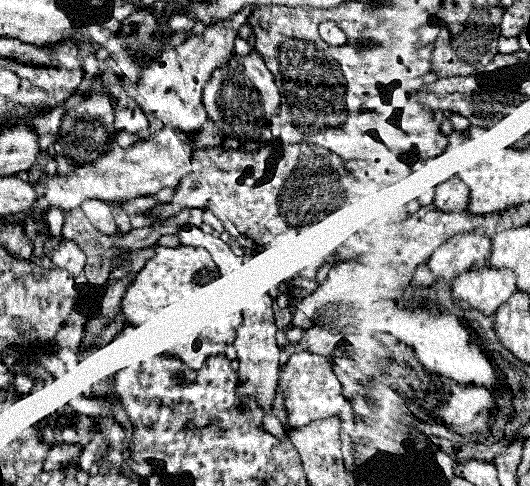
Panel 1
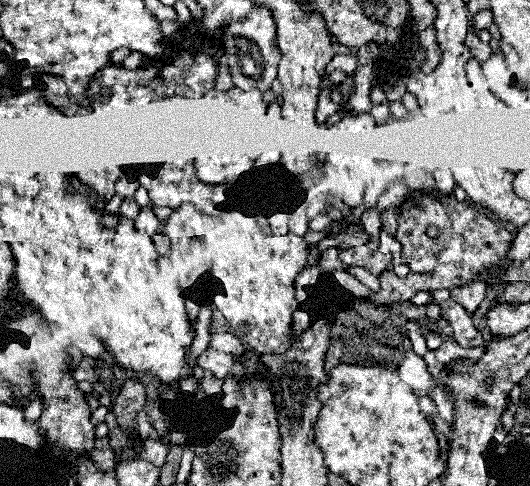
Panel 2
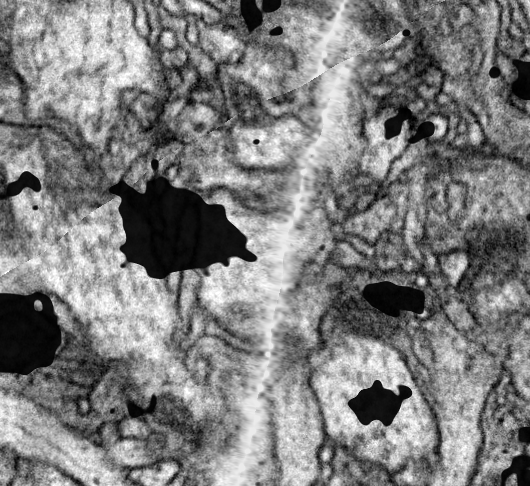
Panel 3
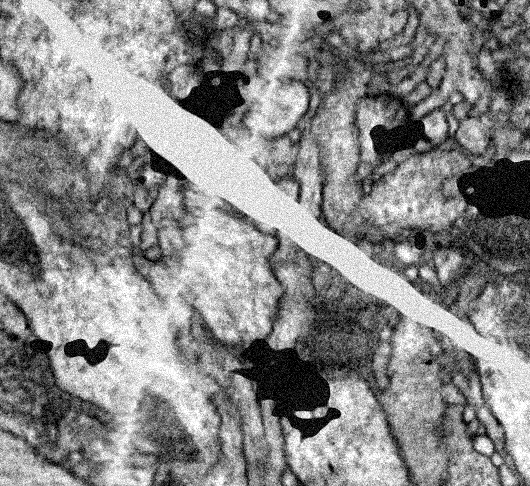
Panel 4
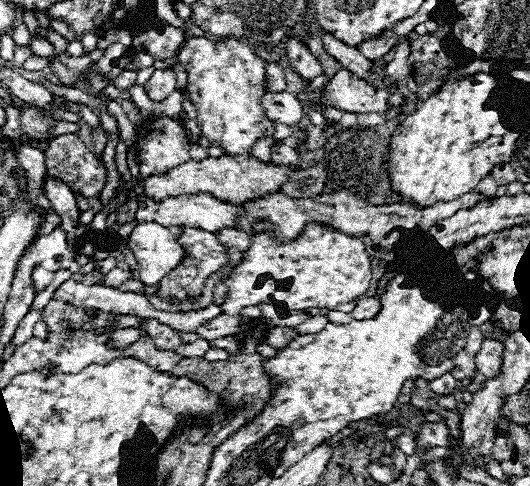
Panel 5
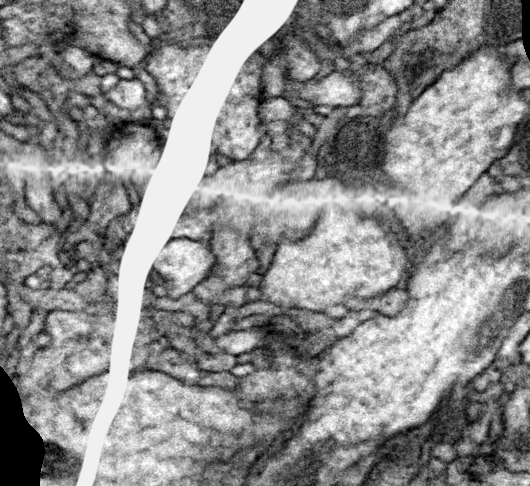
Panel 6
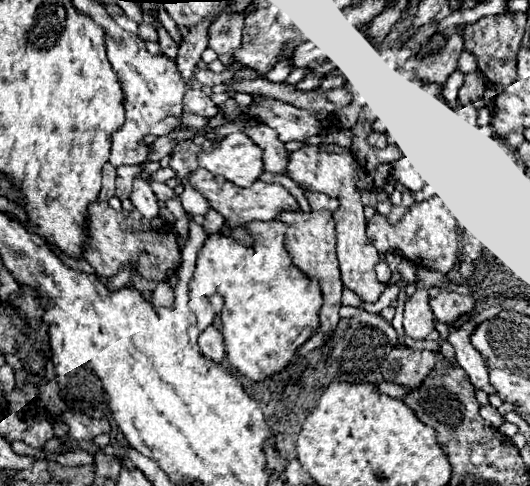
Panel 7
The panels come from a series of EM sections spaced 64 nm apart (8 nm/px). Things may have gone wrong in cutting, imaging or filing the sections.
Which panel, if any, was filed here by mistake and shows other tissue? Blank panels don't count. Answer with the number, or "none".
1

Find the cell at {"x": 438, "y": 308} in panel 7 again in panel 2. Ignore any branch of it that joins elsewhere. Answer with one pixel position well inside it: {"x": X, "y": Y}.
{"x": 469, "y": 297}

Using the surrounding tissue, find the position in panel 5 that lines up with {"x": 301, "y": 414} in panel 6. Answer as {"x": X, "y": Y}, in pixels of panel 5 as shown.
{"x": 273, "y": 395}

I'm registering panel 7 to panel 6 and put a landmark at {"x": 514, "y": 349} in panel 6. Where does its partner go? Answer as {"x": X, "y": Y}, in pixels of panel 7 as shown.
{"x": 137, "y": 467}

